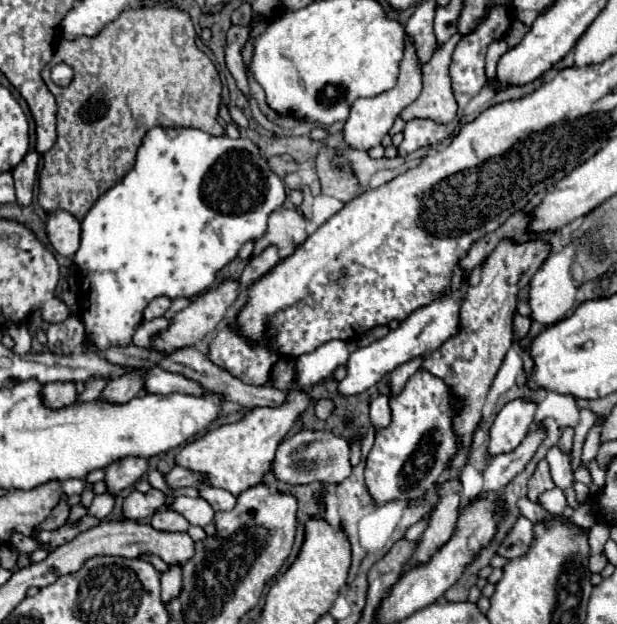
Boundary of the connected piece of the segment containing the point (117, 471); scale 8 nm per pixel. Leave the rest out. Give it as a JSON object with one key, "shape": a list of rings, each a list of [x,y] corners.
{"shape":[[[121,459],[121,463],[113,463],[105,469],[105,485],[107,493],[117,495],[119,491],[133,487],[141,475],[147,471],[145,459]]]}

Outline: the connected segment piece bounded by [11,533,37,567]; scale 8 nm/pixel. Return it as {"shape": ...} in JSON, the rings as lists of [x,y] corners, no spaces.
{"shape":[[[11,533],[11,543],[19,549],[17,567],[27,567],[27,565],[31,565],[27,553],[31,553],[31,551],[37,549],[37,541],[33,541],[33,539],[29,539],[29,537],[21,535],[21,533]]]}

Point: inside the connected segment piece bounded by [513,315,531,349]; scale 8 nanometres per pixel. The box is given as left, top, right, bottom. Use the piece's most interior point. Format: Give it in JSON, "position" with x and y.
{"position":[522,324]}

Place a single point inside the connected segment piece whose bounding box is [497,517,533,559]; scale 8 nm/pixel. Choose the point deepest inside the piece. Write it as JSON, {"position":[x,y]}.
{"position":[517,542]}

